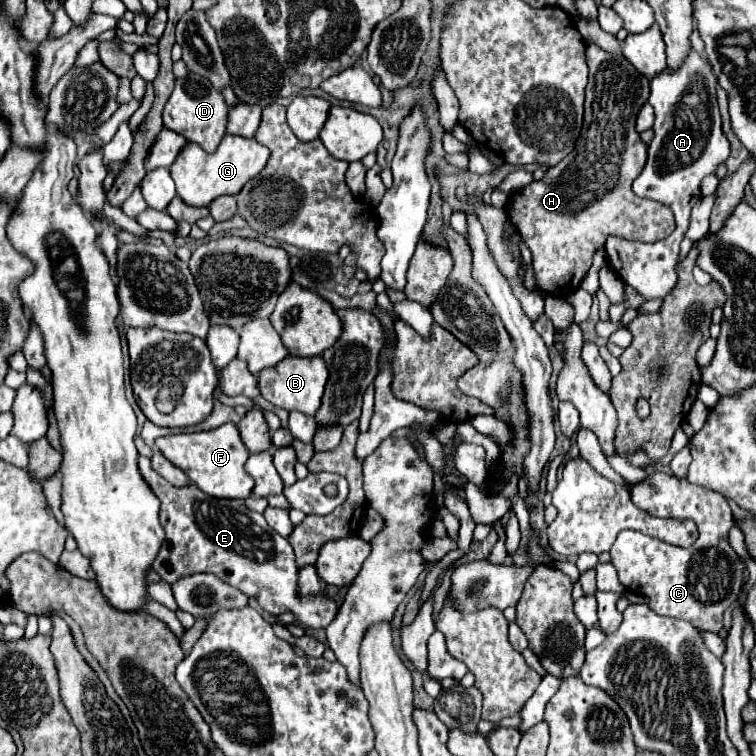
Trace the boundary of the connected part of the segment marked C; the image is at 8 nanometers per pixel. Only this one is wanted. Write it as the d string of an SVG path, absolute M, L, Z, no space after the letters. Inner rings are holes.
M652 473L648 481L632 485L632 501L650 515L692 519L698 525L700 537L692 547L680 549L638 531L622 531L610 549L620 583L630 593L644 595L650 601L650 609L658 615L684 619L700 631L718 633L724 611L738 601L746 581L746 563L738 559L738 553L726 539L734 527L728 501L710 489L696 487L668 473Z

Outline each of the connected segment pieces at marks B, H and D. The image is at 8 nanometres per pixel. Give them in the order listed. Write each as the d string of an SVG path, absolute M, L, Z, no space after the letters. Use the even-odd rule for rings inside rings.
M288 355L282 359L282 363L268 367L268 371L260 371L260 391L266 401L270 401L274 407L286 409L286 411L300 411L304 415L314 415L320 407L320 399L324 393L324 385L328 381L328 371L324 365L324 359L318 357L292 357Z
M586 41L586 57L590 67L588 87L586 87L586 105L584 105L584 125L576 147L566 159L558 165L550 167L540 181L532 181L530 185L518 189L512 194L512 207L506 207L507 216L516 231L520 231L524 243L532 251L532 265L536 273L536 281L542 291L548 295L572 295L588 269L592 267L594 253L604 247L610 235L630 239L630 241L660 241L666 239L674 231L674 215L672 211L650 199L642 199L634 195L630 183L638 177L646 163L646 145L640 141L640 135L634 129L636 115L642 105L648 101L650 85L648 79L638 73L622 55L612 55L600 49L596 43Z
M188 73L188 77L176 81L176 87L164 107L164 127L184 135L190 143L198 143L204 151L214 153L226 133L228 111L230 107L226 105L222 93L216 91L208 79Z

